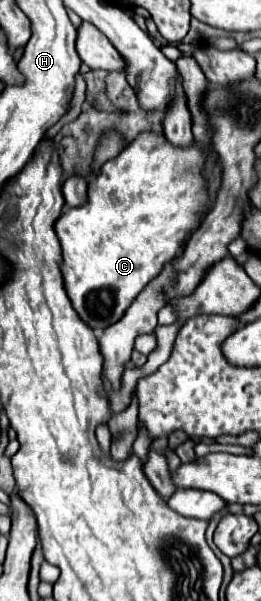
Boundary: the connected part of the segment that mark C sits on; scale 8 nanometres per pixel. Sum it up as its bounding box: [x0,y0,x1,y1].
[55,134,209,330]

